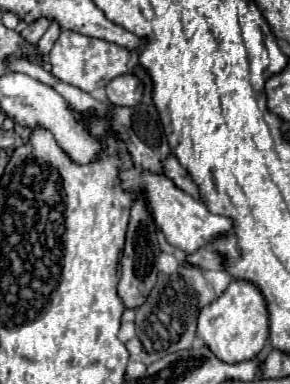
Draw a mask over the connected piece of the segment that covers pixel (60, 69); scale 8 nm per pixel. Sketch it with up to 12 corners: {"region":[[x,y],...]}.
{"region":[[62,31],[52,75],[86,93],[128,71],[128,49]]}

